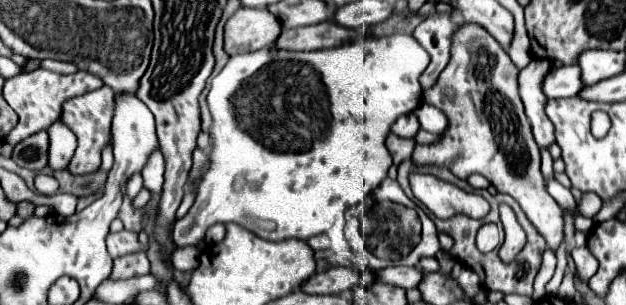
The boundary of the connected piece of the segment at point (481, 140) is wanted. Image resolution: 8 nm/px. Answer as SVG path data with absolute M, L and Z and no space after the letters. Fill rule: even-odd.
M471 22L461 24L453 34L449 64L439 74L435 86L429 88L427 92L423 92L425 104L431 104L431 106L447 112L451 128L447 128L447 136L441 136L441 140L437 144L415 146L413 162L415 164L445 166L459 178L467 178L471 174L483 174L497 188L497 192L509 194L519 202L519 206L523 208L527 218L543 234L547 246L551 250L557 250L557 246L563 238L563 210L545 190L545 178L541 174L539 146L535 144L535 138L531 134L531 124L525 116L525 108L523 108L523 102L519 96L517 72L519 70L511 62L509 54L501 48L501 44L485 28L481 28L479 24L471 24ZM467 94L471 94L475 108L465 108L467 106Z

